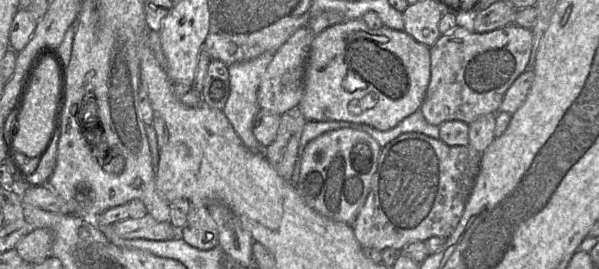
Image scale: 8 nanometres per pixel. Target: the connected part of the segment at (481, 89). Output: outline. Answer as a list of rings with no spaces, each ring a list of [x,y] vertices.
[[[461,24],[440,35],[430,47],[430,82],[420,107],[425,120],[435,126],[452,120],[470,124],[482,115],[496,114],[508,88],[527,70],[532,42],[532,30],[516,24],[485,33],[475,32],[468,24]]]

